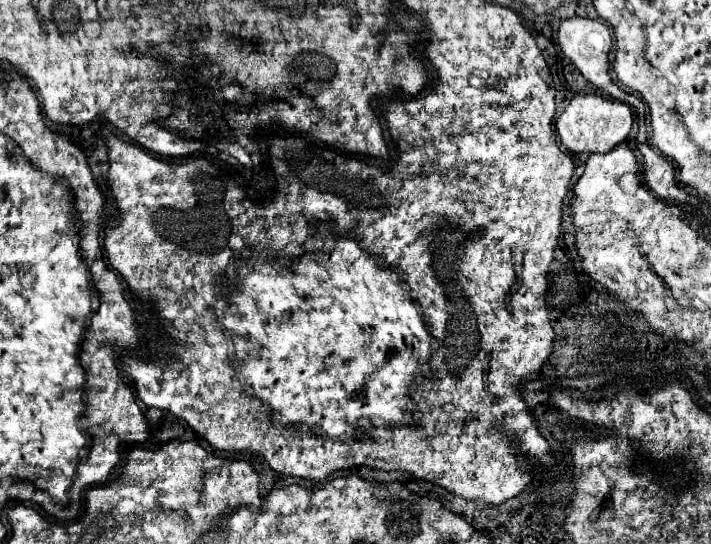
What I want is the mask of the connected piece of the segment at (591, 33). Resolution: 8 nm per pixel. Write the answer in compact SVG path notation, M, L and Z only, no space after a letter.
M570 17L566 21L562 21L560 25L560 31L558 31L558 43L564 51L564 55L580 69L580 73L590 81L594 83L596 87L600 87L604 93L612 95L614 99L620 99L620 101L628 101L628 103L642 103L642 99L622 91L610 77L608 73L608 67L610 67L610 51L612 51L612 37L610 37L610 31L604 23L596 21L596 19L586 19L586 17Z

